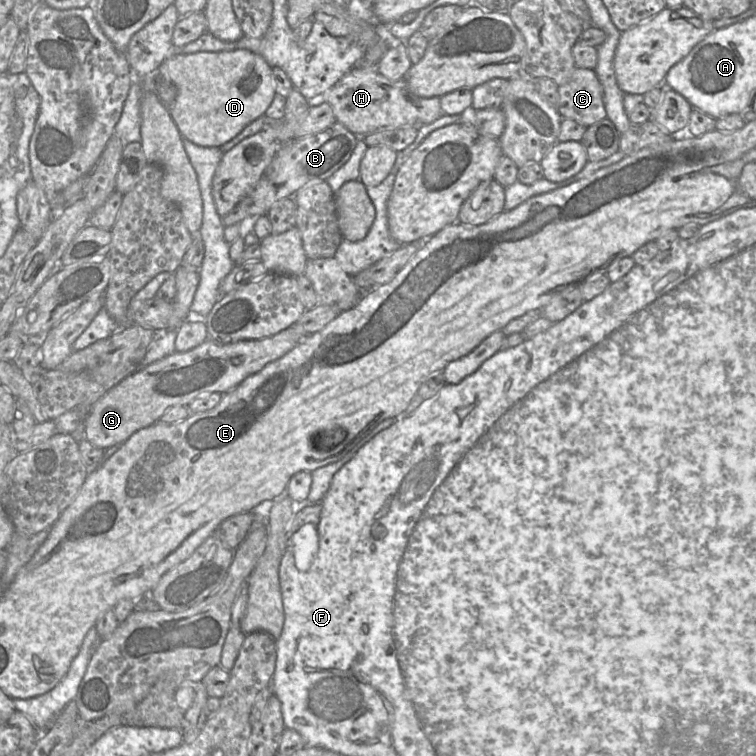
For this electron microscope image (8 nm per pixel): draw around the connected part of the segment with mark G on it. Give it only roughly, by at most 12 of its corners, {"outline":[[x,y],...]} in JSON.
{"outline":[[304,337],[207,339],[139,368],[91,406],[107,449],[171,407],[225,394]]}

